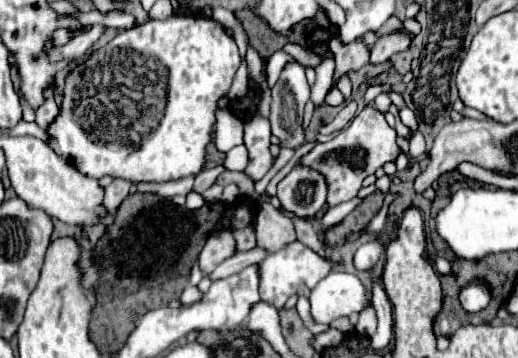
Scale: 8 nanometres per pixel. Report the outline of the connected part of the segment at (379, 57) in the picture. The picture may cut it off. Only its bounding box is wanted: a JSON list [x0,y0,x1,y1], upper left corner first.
[370,33,411,65]

